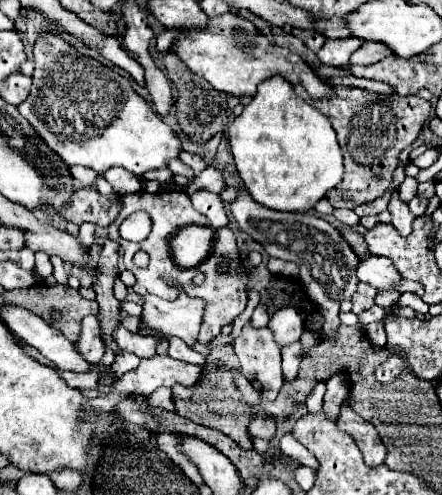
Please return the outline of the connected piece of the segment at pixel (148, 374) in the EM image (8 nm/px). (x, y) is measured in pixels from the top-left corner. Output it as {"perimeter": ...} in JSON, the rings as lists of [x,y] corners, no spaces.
{"perimeter":[[[154,355],[152,359],[142,359],[142,363],[140,363],[134,371],[124,373],[124,375],[110,387],[110,393],[86,401],[84,407],[82,407],[82,415],[114,411],[120,401],[130,399],[130,397],[140,397],[140,395],[142,395],[142,397],[148,397],[148,395],[150,395],[152,391],[156,391],[158,387],[172,387],[172,385],[176,385],[176,383],[186,385],[186,387],[192,387],[192,385],[196,385],[196,379],[200,379],[200,373],[202,373],[202,367],[200,367],[200,365],[188,365],[188,363],[182,363],[182,361],[174,361],[174,359],[168,357],[168,355]]]}

